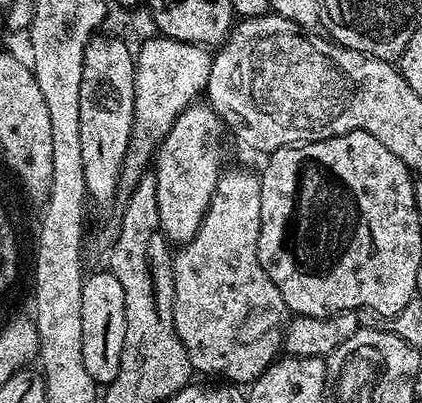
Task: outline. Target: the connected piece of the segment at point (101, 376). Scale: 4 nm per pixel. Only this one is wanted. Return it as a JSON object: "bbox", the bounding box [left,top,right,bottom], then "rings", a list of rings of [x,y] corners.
{"bbox":[80,269,124,385],"rings":[[[102,269],[95,275],[87,274],[83,278],[80,325],[84,329],[84,366],[95,383],[108,385],[116,373],[120,373],[120,353],[124,353],[124,289],[120,289],[120,281],[116,281],[109,269]]]}

